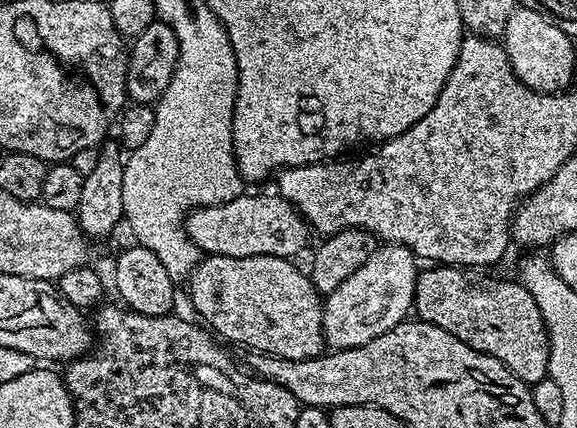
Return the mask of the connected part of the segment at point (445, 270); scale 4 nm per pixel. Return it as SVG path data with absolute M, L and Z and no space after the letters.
M452 265L422 268L417 275L417 286L413 296L413 309L416 316L427 323L435 323L435 327L443 327L443 331L451 331L451 335L467 343L467 347L499 359L499 363L503 363L530 387L539 383L544 377L548 377L549 329L539 311L539 303L535 303L531 291L523 288L520 280L517 279L489 281L486 285L475 286L474 289L457 289L457 280L460 279L461 273L460 268Z

